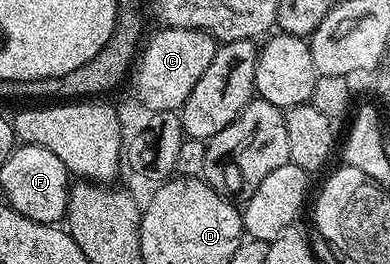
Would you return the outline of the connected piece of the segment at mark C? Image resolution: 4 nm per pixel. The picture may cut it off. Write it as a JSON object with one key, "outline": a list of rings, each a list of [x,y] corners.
{"outline":[[[162,26],[160,30],[150,37],[149,44],[147,39],[136,60],[137,99],[146,107],[146,112],[177,113],[187,101],[187,97],[191,97],[191,89],[195,89],[199,77],[207,73],[207,65],[211,65],[219,43],[208,32],[199,29],[175,29]]]}

